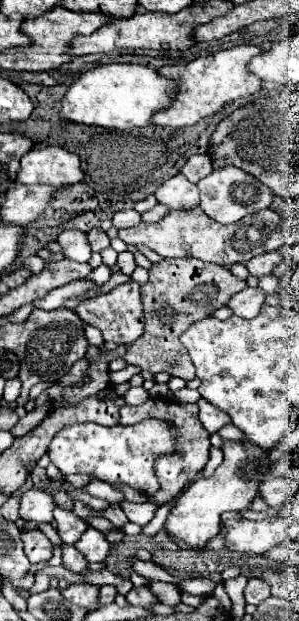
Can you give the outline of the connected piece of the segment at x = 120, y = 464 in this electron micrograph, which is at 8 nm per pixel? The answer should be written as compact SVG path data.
M144 420L134 426L100 426L94 422L74 424L62 428L50 442L48 456L54 466L64 474L90 474L122 492L122 486L130 486L146 496L154 496L160 484L154 474L154 460L158 456L174 454L178 430L168 420Z

